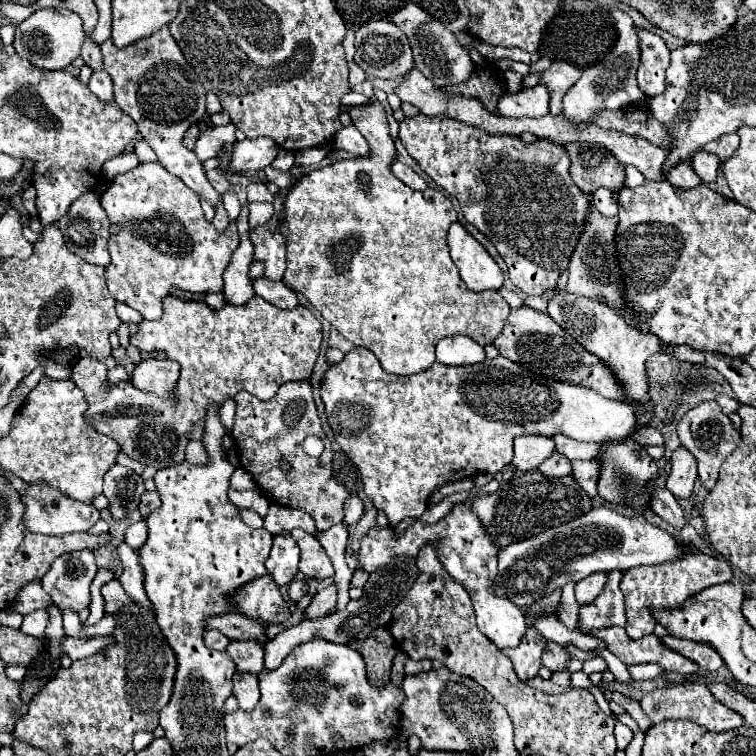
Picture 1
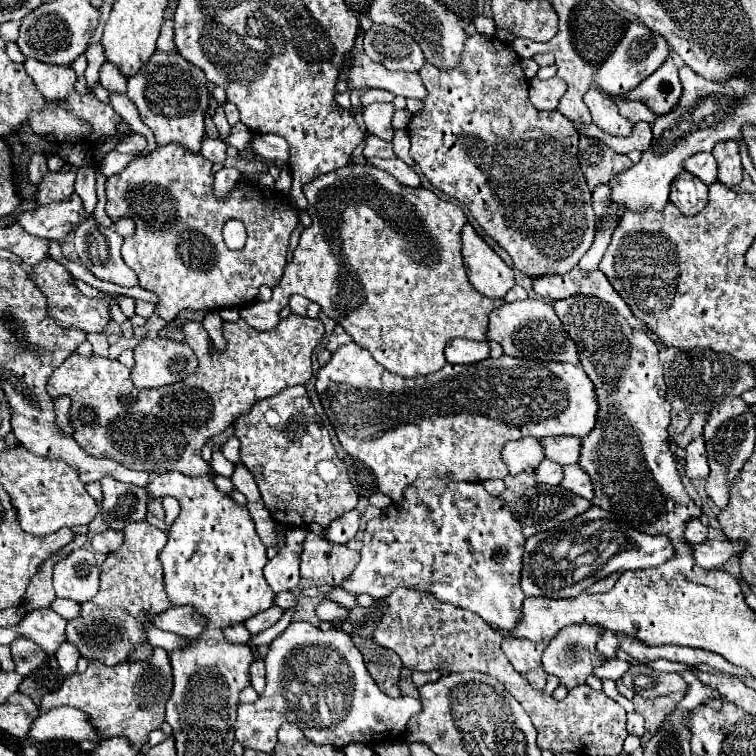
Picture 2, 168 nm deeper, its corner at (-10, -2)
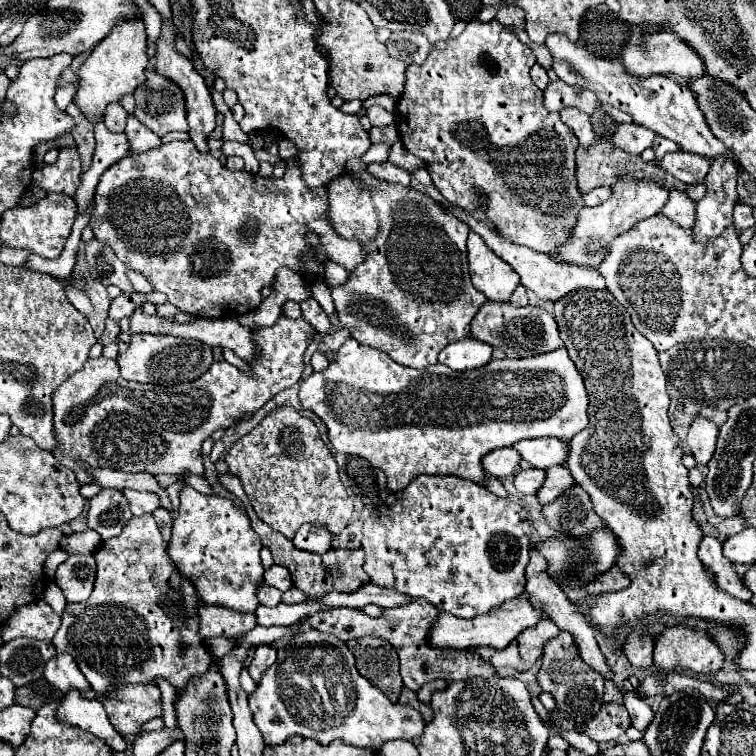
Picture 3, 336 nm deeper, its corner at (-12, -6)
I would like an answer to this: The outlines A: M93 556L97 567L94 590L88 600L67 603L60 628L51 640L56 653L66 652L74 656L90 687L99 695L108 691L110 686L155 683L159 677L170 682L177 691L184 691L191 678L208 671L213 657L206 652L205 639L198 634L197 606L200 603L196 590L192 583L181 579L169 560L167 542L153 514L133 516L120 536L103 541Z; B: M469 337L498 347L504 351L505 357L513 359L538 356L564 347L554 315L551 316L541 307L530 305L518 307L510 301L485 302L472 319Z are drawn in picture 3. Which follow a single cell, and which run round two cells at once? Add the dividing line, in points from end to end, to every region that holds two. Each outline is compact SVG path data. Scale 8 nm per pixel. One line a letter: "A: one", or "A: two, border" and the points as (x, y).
A: one
B: one

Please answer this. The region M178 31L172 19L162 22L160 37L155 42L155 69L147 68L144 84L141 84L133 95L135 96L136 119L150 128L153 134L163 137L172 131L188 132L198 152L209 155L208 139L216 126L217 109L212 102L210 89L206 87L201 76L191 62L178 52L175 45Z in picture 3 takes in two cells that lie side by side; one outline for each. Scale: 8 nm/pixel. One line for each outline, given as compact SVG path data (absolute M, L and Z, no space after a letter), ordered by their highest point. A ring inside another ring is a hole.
M172 19L164 20L160 37L155 42L155 69L157 69L159 74L167 76L172 82L179 84L180 88L183 88L185 98L187 99L189 137L193 140L198 152L203 155L209 155L208 139L216 126L217 109L214 107L212 96L210 96L210 89L206 87L204 77L196 72L191 59L178 52L175 45L176 35L178 35L178 31Z
M147 68L145 71L144 84L141 84L133 95L135 96L135 110L133 110L136 119L141 124L150 128L153 134L163 137L166 133L172 131L188 132L187 122L187 99L185 98L183 88L179 84L172 82L167 76L159 74L157 69Z

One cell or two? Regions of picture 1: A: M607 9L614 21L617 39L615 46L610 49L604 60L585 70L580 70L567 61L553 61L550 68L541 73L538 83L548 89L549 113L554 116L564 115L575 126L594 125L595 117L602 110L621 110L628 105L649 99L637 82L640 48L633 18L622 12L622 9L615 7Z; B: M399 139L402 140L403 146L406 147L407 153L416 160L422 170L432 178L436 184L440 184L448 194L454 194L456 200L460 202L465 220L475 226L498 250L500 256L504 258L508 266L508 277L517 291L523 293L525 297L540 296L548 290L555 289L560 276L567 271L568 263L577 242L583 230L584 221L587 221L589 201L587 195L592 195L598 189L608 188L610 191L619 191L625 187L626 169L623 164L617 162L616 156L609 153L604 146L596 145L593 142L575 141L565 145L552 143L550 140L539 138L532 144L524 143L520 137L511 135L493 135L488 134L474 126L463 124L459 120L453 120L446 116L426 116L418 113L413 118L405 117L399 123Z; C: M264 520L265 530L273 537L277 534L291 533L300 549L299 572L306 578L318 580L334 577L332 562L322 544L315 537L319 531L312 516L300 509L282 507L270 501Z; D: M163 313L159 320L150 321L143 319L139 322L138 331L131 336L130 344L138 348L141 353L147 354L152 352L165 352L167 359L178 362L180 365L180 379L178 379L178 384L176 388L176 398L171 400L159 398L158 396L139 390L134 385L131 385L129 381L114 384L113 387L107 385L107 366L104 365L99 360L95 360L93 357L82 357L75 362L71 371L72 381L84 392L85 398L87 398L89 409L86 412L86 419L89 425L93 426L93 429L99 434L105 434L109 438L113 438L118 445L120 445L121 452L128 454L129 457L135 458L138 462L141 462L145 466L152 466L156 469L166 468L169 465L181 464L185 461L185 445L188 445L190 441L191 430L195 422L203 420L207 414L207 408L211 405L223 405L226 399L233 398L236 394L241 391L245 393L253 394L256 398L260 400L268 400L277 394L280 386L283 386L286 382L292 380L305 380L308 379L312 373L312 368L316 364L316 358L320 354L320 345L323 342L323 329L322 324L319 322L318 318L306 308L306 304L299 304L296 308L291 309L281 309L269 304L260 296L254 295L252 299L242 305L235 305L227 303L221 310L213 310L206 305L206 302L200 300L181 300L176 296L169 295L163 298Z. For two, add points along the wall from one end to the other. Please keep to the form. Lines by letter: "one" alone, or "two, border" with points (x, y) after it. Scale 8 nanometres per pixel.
A: two, border (581, 70), (579, 77), (561, 99), (561, 114)
B: two, border (565, 145), (564, 147), (570, 162), (568, 173), (586, 195)
C: two, border (290, 532), (295, 527), (300, 527), (314, 536)
D: one

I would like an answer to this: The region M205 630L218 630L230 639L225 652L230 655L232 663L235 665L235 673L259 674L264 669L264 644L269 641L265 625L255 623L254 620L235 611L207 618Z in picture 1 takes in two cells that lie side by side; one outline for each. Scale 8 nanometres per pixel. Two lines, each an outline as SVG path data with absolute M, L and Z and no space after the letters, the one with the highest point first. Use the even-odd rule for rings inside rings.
M236 611L207 618L205 630L218 630L230 641L235 642L253 640L265 644L269 641L265 625L255 623L254 620L243 616L243 614L238 614Z
M253 640L230 641L225 652L235 665L235 673L259 674L264 669L264 644Z

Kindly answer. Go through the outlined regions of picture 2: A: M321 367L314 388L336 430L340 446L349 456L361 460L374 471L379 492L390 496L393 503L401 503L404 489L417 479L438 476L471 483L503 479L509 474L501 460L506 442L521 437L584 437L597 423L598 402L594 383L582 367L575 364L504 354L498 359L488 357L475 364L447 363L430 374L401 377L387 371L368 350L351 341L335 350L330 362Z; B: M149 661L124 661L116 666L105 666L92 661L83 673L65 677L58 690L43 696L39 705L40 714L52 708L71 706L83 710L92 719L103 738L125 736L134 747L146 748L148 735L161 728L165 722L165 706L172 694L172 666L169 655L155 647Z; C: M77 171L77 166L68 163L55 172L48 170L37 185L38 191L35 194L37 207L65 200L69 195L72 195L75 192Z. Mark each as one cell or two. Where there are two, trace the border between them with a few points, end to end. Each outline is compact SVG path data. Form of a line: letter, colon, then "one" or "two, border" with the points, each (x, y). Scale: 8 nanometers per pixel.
A: one
B: one
C: one

